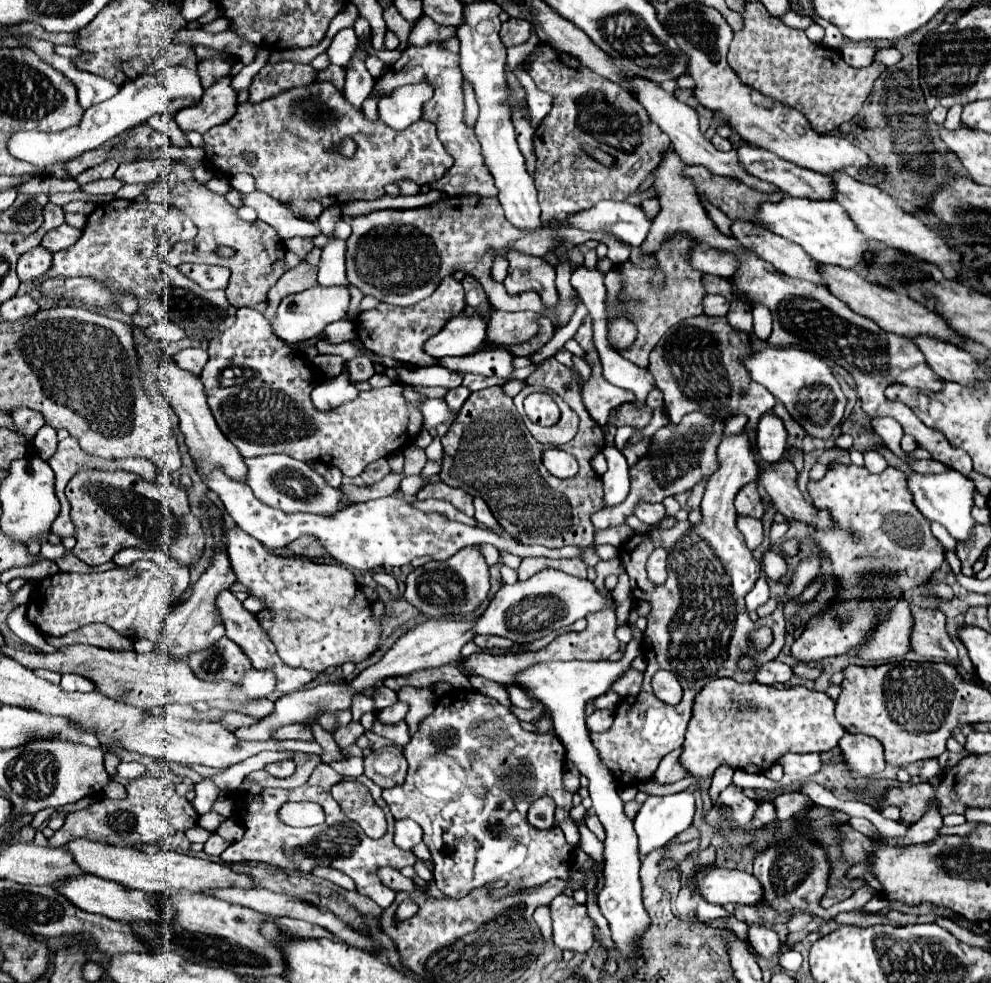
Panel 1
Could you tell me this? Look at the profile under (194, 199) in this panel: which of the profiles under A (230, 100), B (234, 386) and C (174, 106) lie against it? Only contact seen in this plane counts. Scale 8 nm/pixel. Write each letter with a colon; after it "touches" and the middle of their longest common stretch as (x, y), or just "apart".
A: apart
B: touches (250, 308)
C: apart

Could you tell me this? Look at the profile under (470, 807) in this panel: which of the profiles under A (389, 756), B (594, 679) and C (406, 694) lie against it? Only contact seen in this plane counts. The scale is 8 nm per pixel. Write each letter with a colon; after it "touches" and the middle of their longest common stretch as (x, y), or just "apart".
A: touches (405, 771)
B: touches (560, 743)
C: touches (426, 716)

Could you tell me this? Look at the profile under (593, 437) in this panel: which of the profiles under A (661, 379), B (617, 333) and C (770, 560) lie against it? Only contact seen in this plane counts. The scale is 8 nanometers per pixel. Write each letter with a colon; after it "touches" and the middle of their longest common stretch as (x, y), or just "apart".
A: apart
B: apart
C: apart

